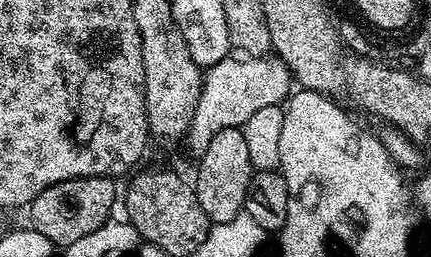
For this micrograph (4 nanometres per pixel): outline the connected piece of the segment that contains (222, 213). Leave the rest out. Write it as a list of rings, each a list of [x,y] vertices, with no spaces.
[[[220,129],[220,133],[216,133],[212,141],[208,141],[208,149],[201,151],[199,159],[202,160],[198,163],[196,190],[200,205],[204,205],[204,213],[210,218],[211,224],[232,221],[243,214],[248,197],[248,185],[252,181],[255,169],[241,129]]]

